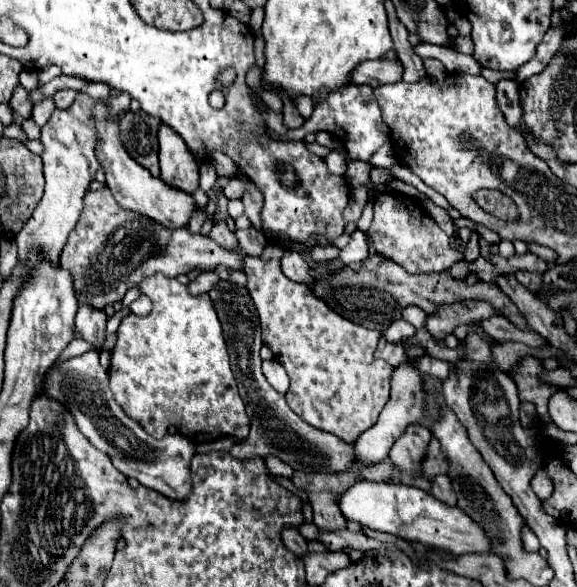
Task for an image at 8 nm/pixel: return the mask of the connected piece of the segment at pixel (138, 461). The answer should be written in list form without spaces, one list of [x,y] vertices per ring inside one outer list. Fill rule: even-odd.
[[[87,351],[79,357],[71,357],[71,359],[65,359],[63,363],[59,365],[53,365],[47,375],[45,375],[45,383],[43,383],[43,395],[51,397],[51,399],[59,399],[59,403],[63,403],[67,407],[67,411],[71,411],[79,431],[103,453],[107,453],[111,457],[111,463],[127,477],[135,477],[141,485],[165,495],[167,499],[175,499],[175,501],[183,501],[189,497],[191,493],[191,487],[193,487],[193,481],[191,481],[191,471],[189,471],[189,465],[191,465],[191,459],[195,455],[195,445],[185,439],[183,435],[165,435],[163,439],[155,439],[151,435],[147,435],[143,431],[143,427],[131,419],[115,401],[111,389],[109,389],[109,375],[107,375],[107,369],[101,367],[99,363],[99,353],[95,351]]]

